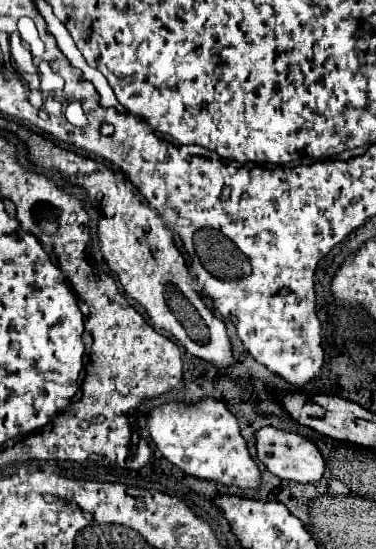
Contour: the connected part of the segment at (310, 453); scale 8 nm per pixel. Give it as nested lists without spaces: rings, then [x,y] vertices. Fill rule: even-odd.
[[[261,427],[255,433],[255,447],[257,447],[259,461],[273,475],[277,475],[281,479],[311,483],[311,481],[319,481],[323,477],[325,463],[323,463],[323,457],[319,453],[319,449],[313,445],[313,441],[309,441],[309,439],[297,435],[297,433],[289,433],[289,431],[275,429],[275,427]]]

